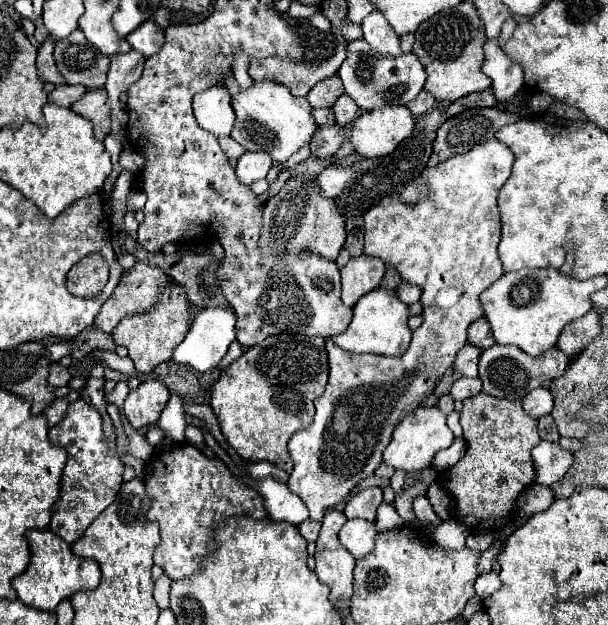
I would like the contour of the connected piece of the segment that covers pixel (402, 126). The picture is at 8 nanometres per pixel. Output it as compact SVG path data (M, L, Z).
M383 106L363 112L351 128L355 152L363 158L391 154L413 132L413 116L407 106Z

